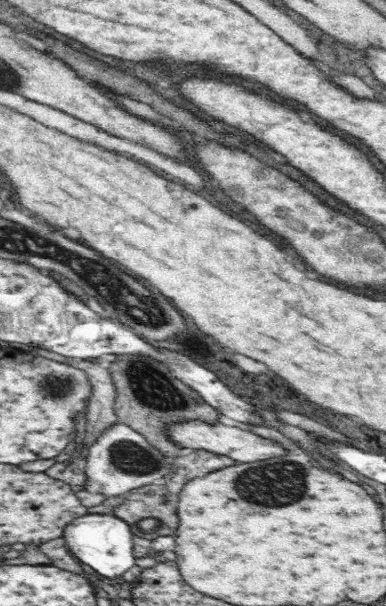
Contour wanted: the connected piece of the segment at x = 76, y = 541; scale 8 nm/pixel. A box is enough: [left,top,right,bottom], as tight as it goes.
[63,513,135,579]

